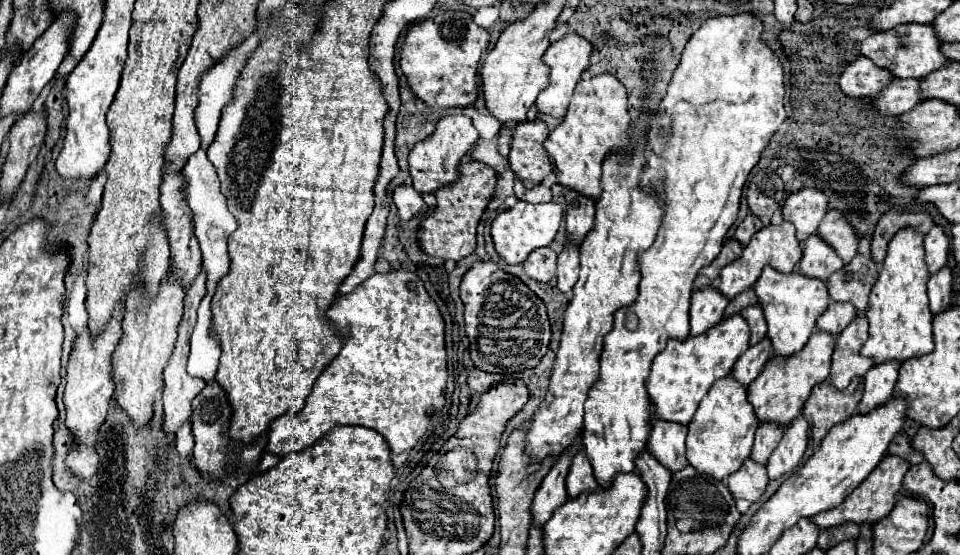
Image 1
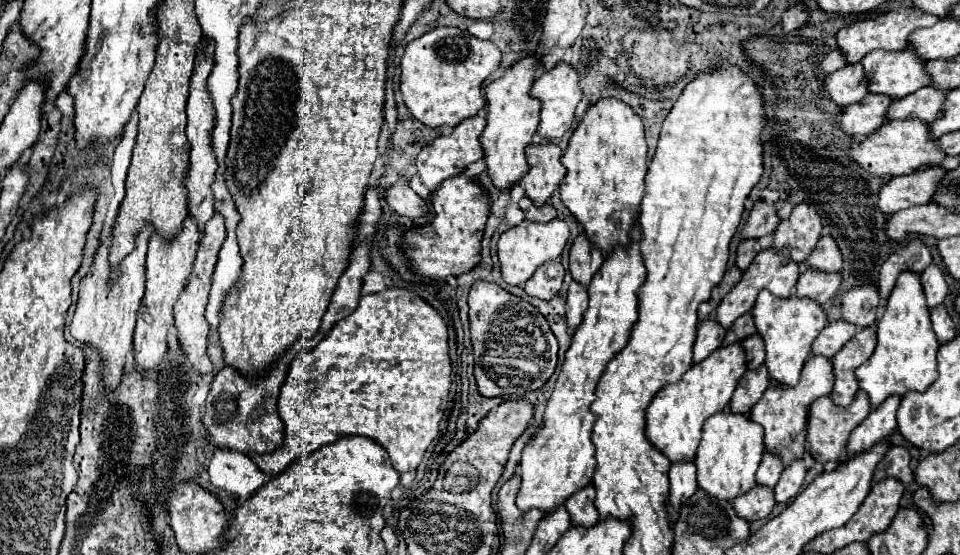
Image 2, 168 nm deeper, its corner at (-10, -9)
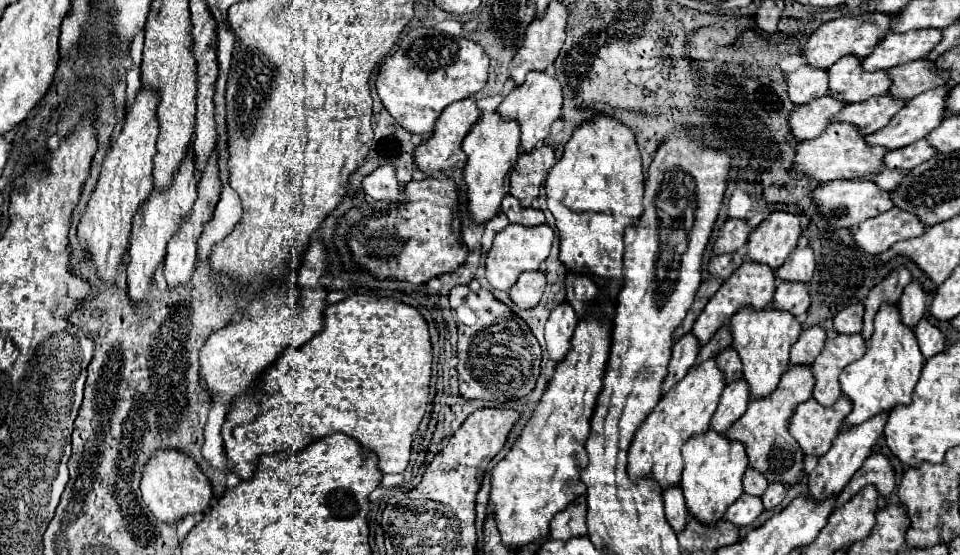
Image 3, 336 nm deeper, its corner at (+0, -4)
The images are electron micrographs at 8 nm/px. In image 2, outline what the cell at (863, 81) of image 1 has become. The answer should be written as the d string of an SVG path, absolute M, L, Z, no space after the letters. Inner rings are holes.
M847 65L831 73L825 81L825 89L829 91L831 99L843 107L863 101L869 95L867 79L863 79L863 65Z

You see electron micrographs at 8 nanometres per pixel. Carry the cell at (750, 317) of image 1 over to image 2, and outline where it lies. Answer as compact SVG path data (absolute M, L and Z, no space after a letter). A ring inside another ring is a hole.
M759 333L743 339L743 347L747 351L749 369L755 369L765 361L765 343L763 343L763 337Z

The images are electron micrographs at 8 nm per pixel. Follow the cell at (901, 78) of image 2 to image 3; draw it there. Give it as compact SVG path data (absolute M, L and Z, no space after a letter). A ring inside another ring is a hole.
M845 56L835 62L829 70L829 96L853 104L863 102L871 96L887 94L891 80L885 70L865 72L857 56Z

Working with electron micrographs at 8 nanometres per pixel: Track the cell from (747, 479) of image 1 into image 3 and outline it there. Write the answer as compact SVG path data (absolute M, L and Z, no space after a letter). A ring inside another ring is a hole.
M741 494L741 498L737 502L733 502L727 512L725 512L725 520L735 524L735 526L749 526L753 524L753 520L763 512L763 504L761 498L757 496L749 496L749 494Z

